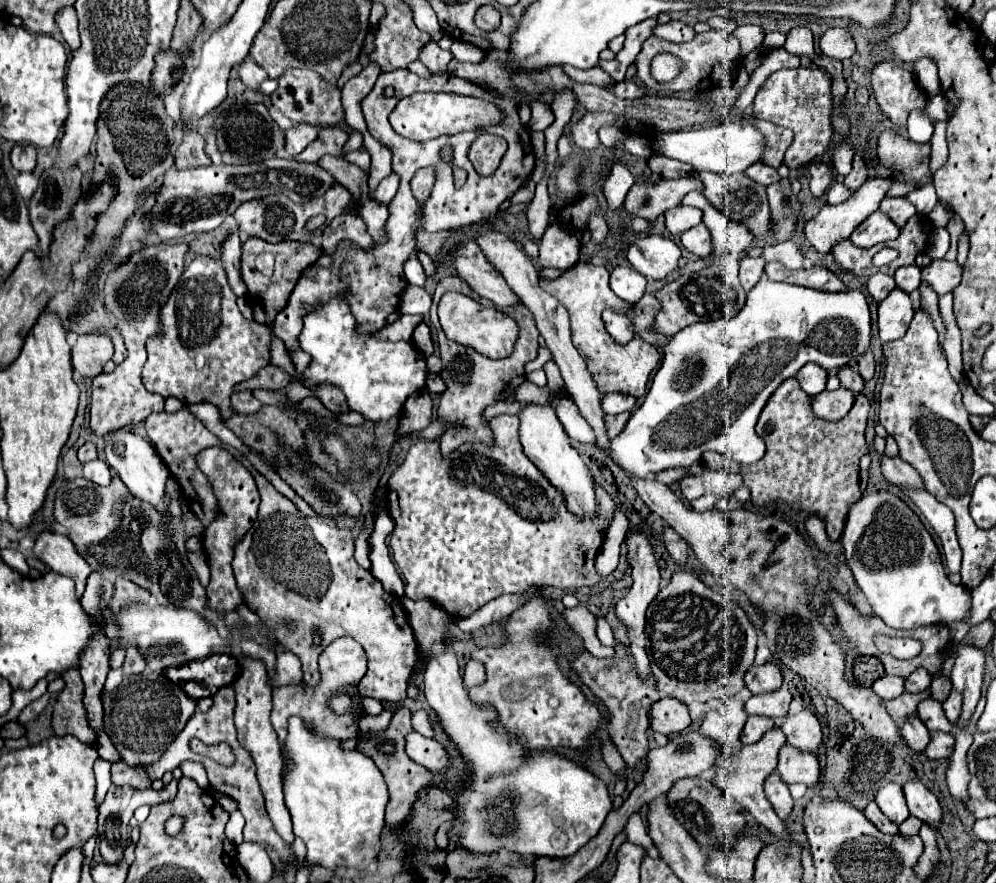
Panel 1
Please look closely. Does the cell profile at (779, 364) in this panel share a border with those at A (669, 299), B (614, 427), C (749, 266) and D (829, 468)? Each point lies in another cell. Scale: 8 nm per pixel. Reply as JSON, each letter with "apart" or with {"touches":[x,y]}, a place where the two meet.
{"A":{"touches":[712,319]},"B":{"touches":[624,426]},"C":{"touches":[755,284]},"D":{"touches":[759,416]}}

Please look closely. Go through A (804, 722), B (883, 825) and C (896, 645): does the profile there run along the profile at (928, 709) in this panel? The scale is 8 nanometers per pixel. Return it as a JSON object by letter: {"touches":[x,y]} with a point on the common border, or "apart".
{"A":"apart","B":"apart","C":"apart"}

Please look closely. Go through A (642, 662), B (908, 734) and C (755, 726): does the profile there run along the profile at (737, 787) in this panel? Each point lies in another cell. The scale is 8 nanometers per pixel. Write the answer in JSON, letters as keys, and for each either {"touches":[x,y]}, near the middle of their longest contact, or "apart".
{"A":"apart","B":"apart","C":{"touches":[761,738]}}

